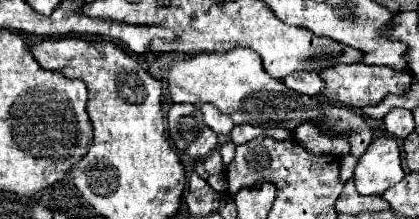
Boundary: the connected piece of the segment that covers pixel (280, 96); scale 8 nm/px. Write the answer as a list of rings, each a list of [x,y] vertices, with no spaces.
[[[232,48],[226,54],[200,54],[180,62],[170,64],[168,68],[168,88],[172,102],[186,104],[214,104],[220,112],[226,112],[234,124],[250,124],[260,128],[288,128],[296,130],[302,122],[314,122],[332,132],[348,134],[350,154],[360,158],[368,144],[372,142],[372,130],[366,120],[354,114],[350,108],[334,106],[322,96],[300,96],[288,90],[280,80],[268,76],[262,68],[260,56],[250,48]]]

